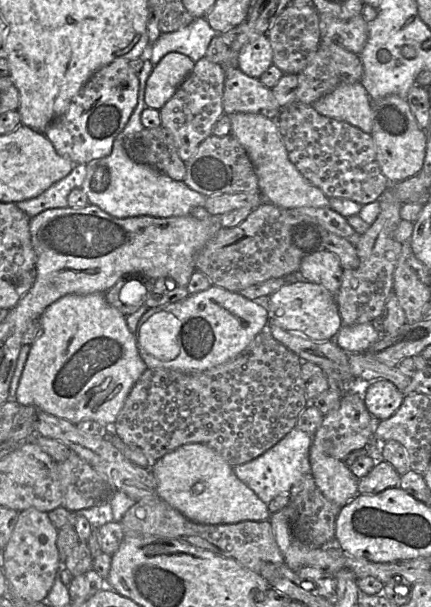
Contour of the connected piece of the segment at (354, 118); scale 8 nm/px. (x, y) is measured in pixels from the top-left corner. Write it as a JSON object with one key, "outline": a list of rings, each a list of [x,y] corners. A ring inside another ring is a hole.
{"outline":[[[360,82],[340,83],[311,106],[323,116],[347,122],[368,134],[372,131],[372,100]]]}

